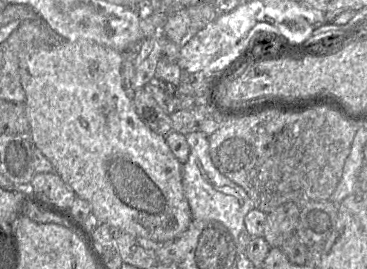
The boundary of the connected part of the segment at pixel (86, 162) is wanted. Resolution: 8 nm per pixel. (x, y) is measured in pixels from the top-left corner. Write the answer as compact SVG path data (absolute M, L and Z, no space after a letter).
M64 40L58 46L41 48L28 53L19 65L20 82L25 91L25 113L30 124L29 137L35 148L51 162L54 171L72 189L75 195L86 200L92 213L102 224L107 224L113 231L123 231L135 237L149 239L155 242L165 242L177 238L187 230L192 214L184 196L182 177L183 164L174 156L166 142L165 136L150 129L137 114L131 94L126 90L121 75L124 53L104 47L86 40Z

